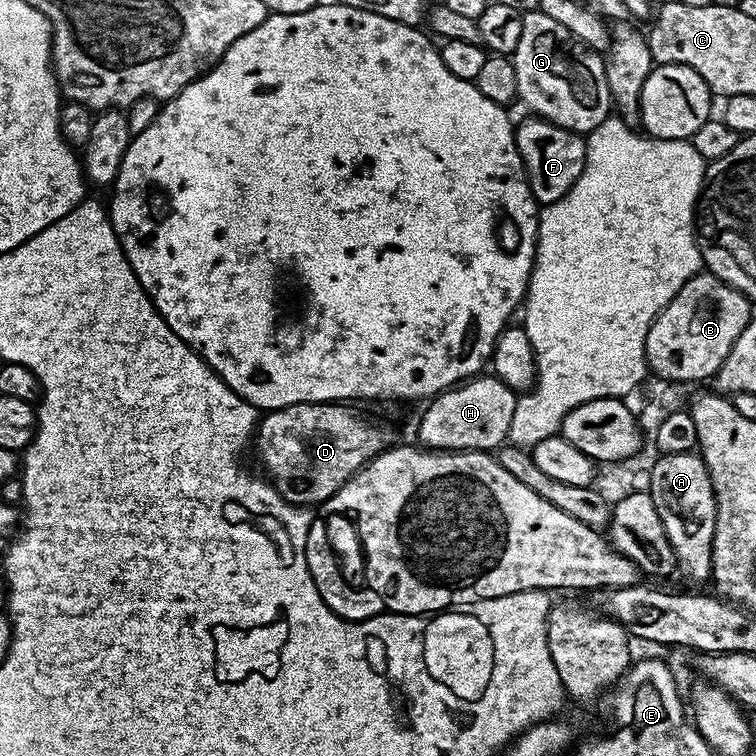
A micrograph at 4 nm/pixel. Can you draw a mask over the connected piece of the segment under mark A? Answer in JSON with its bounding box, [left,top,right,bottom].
[648,451,716,581]

